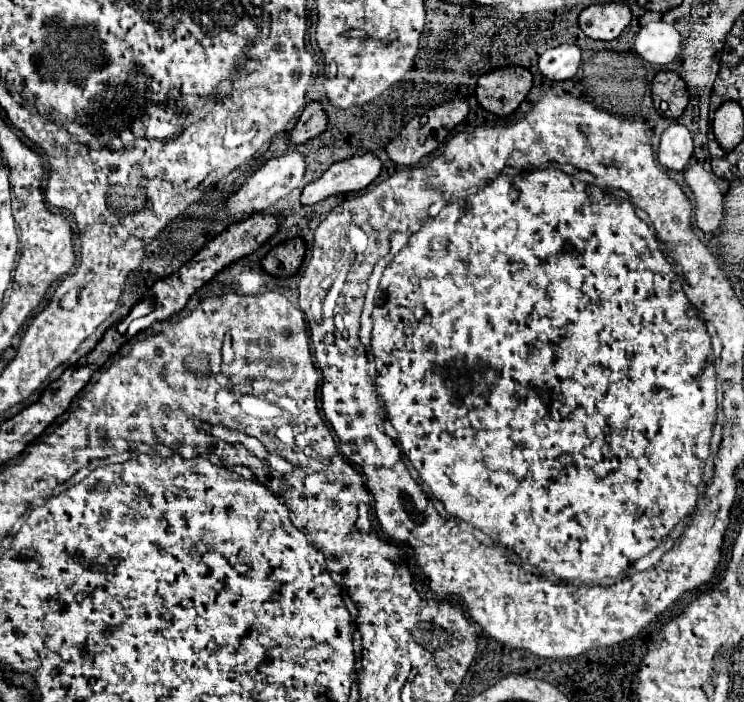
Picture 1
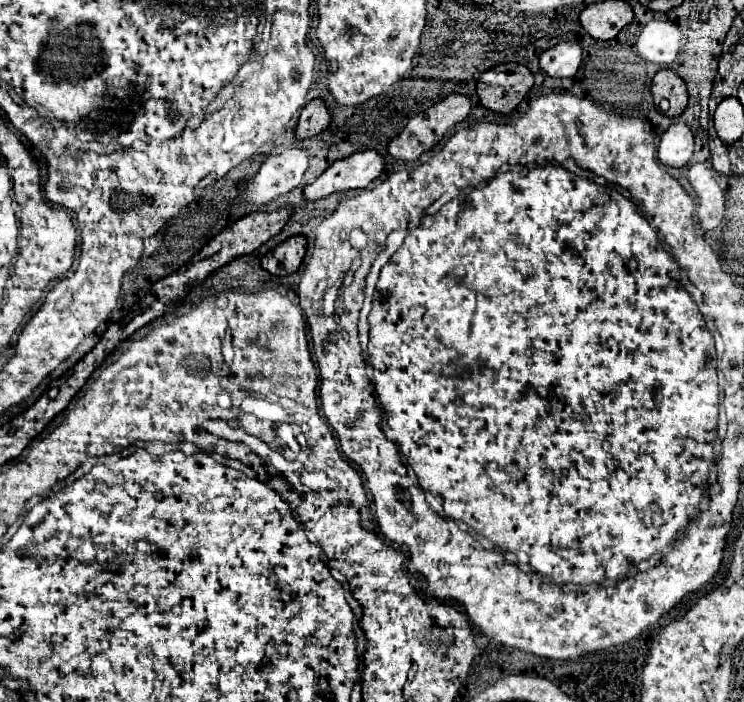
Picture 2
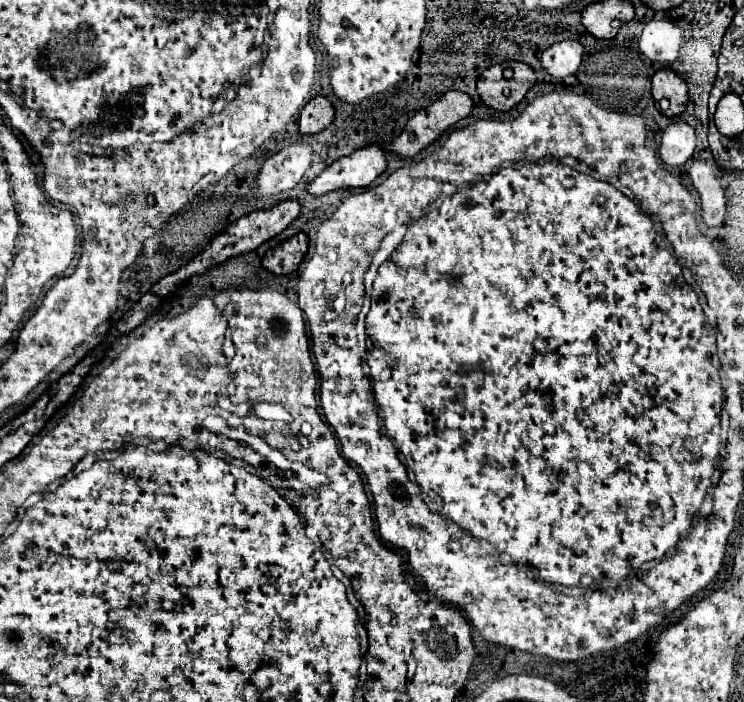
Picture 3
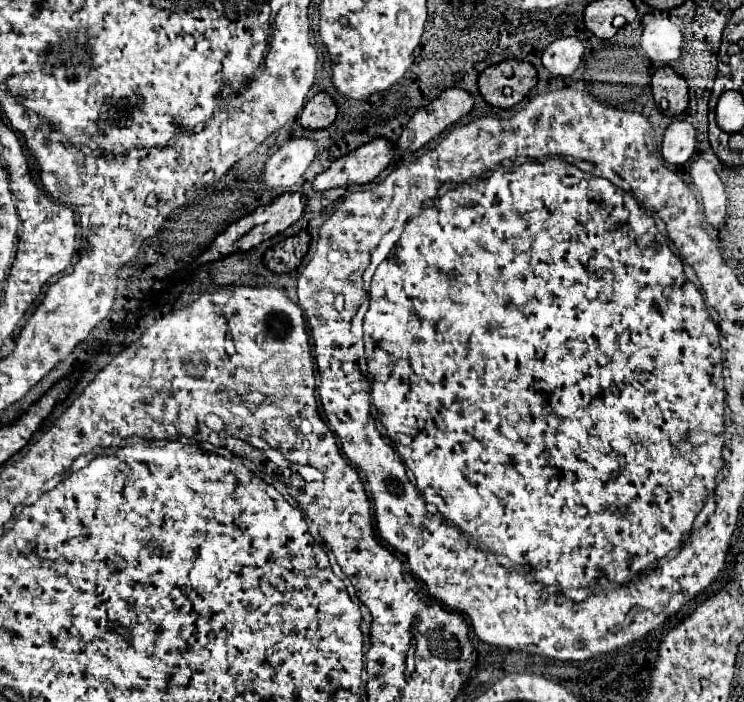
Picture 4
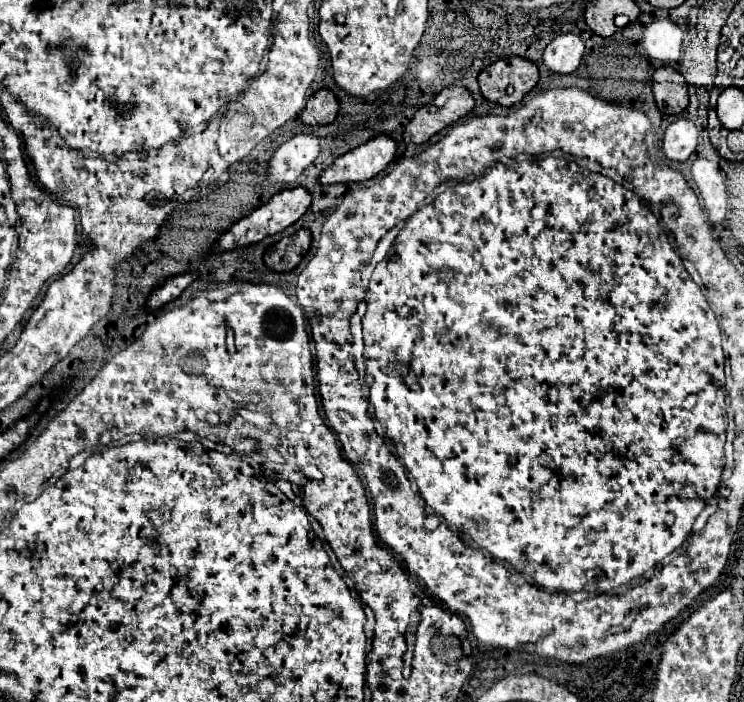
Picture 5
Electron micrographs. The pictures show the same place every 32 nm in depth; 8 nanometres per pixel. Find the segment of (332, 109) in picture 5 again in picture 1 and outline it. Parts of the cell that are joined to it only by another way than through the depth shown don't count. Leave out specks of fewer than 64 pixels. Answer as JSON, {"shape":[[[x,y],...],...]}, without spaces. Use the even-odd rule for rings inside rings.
{"shape":[[[314,100],[314,102],[306,104],[302,116],[298,118],[296,128],[292,130],[290,142],[300,144],[300,142],[306,142],[306,140],[314,138],[314,136],[318,136],[326,130],[326,124],[328,124],[328,116],[326,116],[322,104]]]}

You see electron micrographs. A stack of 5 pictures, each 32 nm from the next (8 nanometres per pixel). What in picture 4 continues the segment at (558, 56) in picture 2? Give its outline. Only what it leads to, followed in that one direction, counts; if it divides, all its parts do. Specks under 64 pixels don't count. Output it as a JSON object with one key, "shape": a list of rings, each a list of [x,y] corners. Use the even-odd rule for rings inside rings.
{"shape":[[[564,36],[554,40],[542,54],[542,64],[554,76],[572,76],[580,66],[584,54],[584,44],[576,36]]]}

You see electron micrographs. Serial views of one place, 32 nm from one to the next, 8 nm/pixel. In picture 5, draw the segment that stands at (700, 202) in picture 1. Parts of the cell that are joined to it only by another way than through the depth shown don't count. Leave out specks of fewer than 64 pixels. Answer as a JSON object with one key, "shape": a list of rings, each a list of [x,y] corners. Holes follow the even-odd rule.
{"shape":[[[698,158],[692,164],[692,178],[702,194],[704,206],[708,210],[708,218],[714,224],[722,222],[728,210],[728,192],[726,192],[724,172],[714,162],[706,158]]]}

